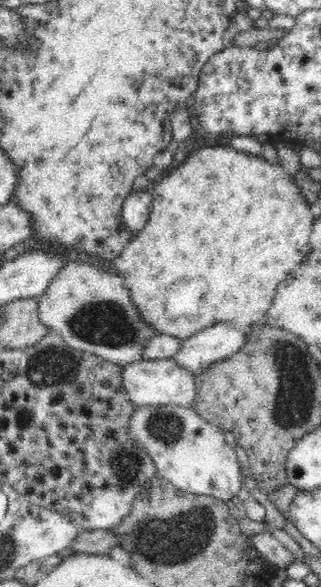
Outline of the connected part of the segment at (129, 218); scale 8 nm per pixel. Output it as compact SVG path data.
M145 189L139 192L130 192L130 195L124 200L123 222L133 235L140 233L146 227L146 223L150 219L152 205L153 194Z

